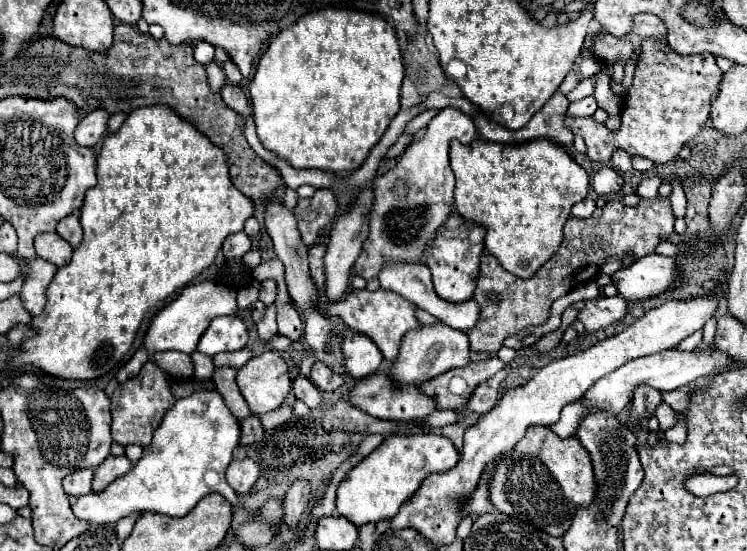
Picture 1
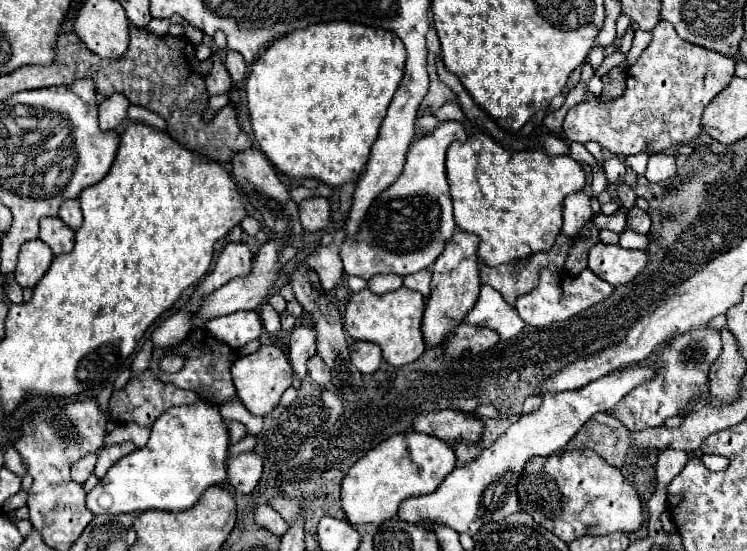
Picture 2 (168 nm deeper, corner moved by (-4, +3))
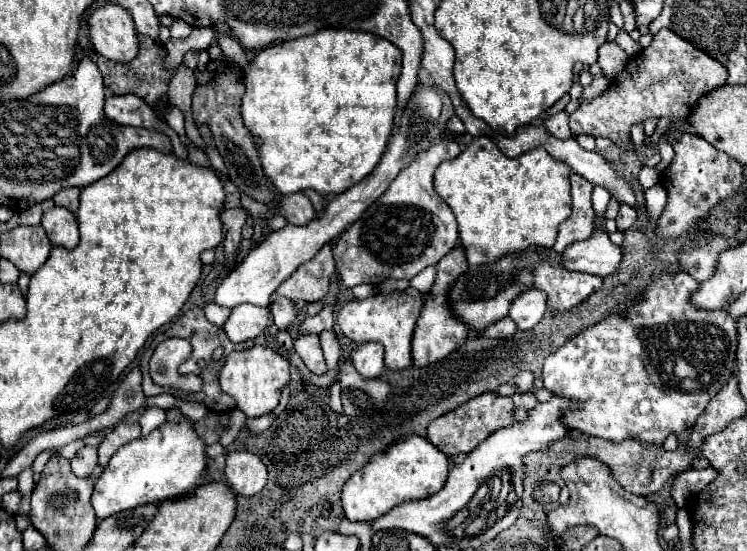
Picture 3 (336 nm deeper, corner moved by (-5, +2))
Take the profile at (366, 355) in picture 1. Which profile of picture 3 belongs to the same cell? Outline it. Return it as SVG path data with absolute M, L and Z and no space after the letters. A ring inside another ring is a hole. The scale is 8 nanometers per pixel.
M369 342L369 344L359 344L351 352L351 362L357 368L357 372L363 378L377 378L383 370L383 350L381 344Z

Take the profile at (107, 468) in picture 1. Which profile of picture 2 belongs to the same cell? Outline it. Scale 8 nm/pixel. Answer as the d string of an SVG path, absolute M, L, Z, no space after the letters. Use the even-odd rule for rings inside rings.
M108 445L108 447L100 449L94 475L96 475L98 479L102 479L102 477L106 475L106 471L108 471L116 461L120 461L120 457L130 455L134 449L136 449L134 445Z

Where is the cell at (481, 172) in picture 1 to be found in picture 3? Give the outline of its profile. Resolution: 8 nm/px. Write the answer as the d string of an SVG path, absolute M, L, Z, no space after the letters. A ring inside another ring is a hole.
M479 136L453 160L443 162L433 174L435 192L453 210L459 224L459 242L465 250L469 264L491 264L497 258L513 252L523 252L529 246L551 248L557 236L557 226L571 216L571 194L569 194L569 174L571 168L563 162L551 158L543 148L535 148L517 158L507 158L501 154L497 144Z

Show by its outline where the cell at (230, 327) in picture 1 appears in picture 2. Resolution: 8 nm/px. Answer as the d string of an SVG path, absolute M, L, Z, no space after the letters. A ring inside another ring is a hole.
M240 311L208 321L208 333L224 345L238 349L248 341L254 341L262 333L262 323L256 311Z

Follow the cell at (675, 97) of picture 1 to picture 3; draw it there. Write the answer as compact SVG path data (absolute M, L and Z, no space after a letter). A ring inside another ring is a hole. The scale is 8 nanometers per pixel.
M663 28L653 36L653 42L635 58L631 58L627 62L627 66L623 68L621 74L617 74L611 82L609 88L597 96L595 100L583 102L569 118L571 118L571 132L573 134L591 134L591 136L603 136L603 138L611 138L619 148L631 148L631 124L635 122L643 122L651 116L655 118L687 118L693 110L693 106L711 90L719 88L725 84L727 78L727 70L725 66L721 66L715 58L711 58L709 54L697 50L691 42L683 40L681 36L677 36L675 32Z

